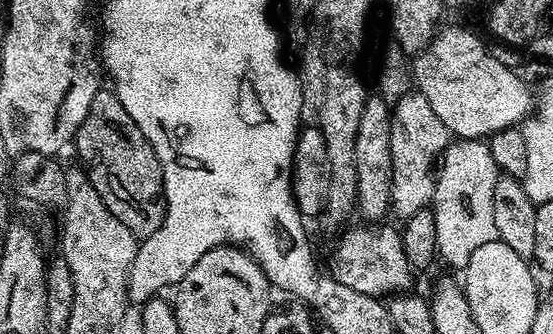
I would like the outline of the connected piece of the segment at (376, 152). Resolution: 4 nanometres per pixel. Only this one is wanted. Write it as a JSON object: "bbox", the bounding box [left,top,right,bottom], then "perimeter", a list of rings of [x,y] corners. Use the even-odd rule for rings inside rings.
{"bbox":[355,97,393,224],"perimeter":[[[368,97],[365,108],[361,112],[361,120],[357,120],[357,140],[355,141],[355,159],[357,160],[357,214],[364,223],[379,224],[384,221],[383,218],[391,210],[391,185],[393,184],[393,152],[391,151],[391,112],[392,107],[381,97]]]}

